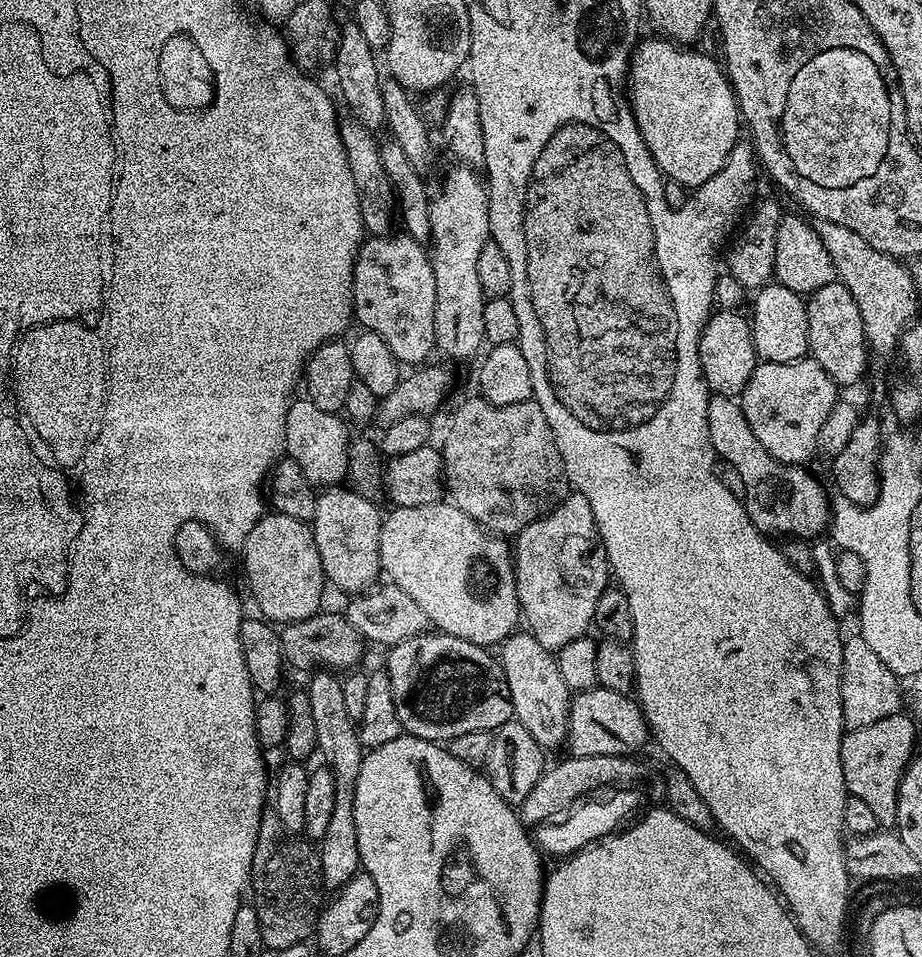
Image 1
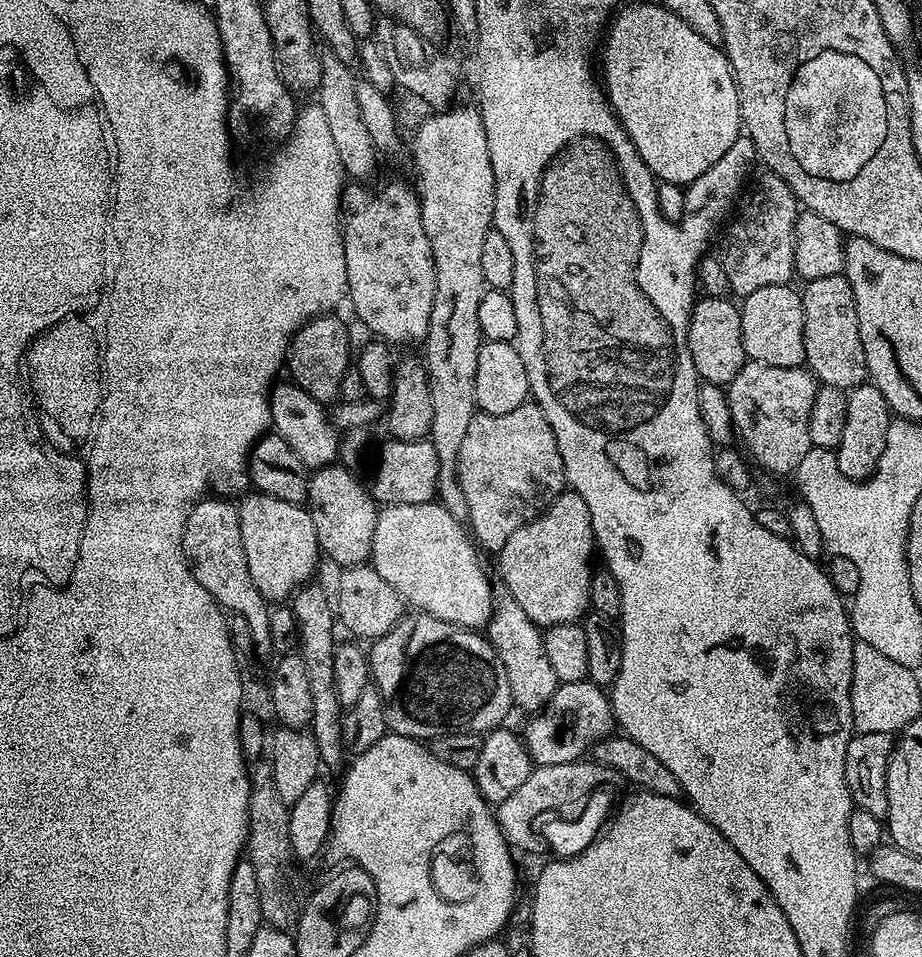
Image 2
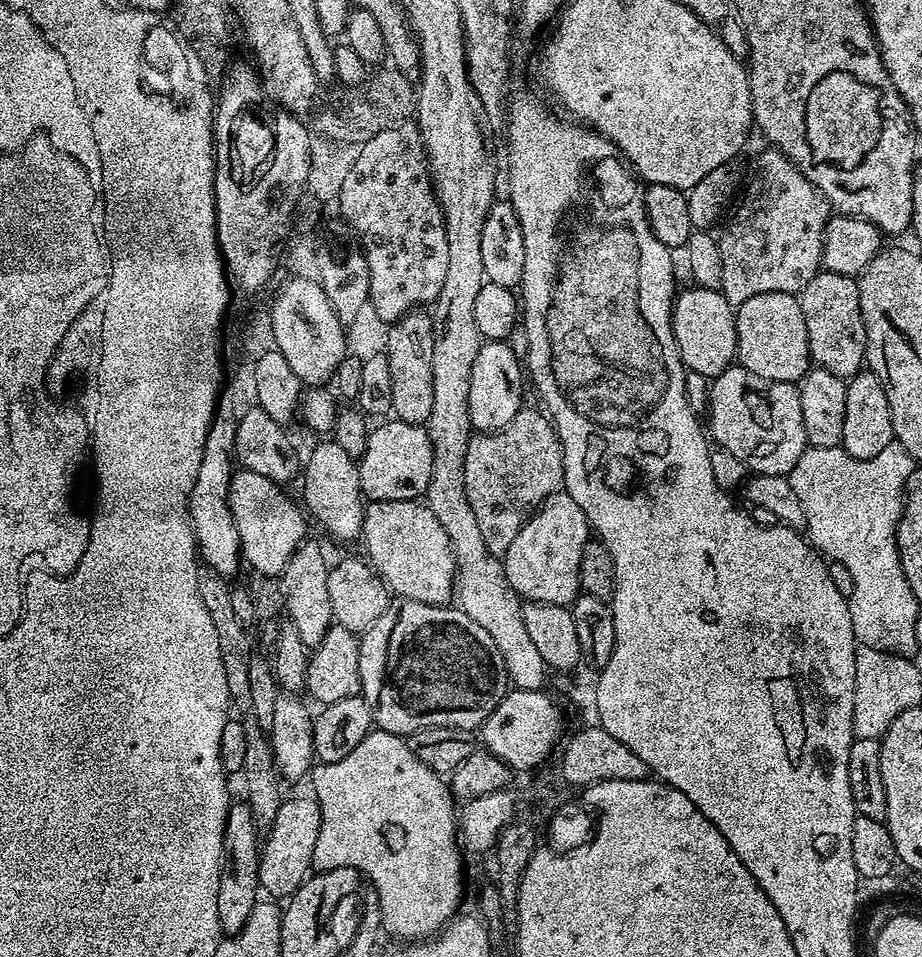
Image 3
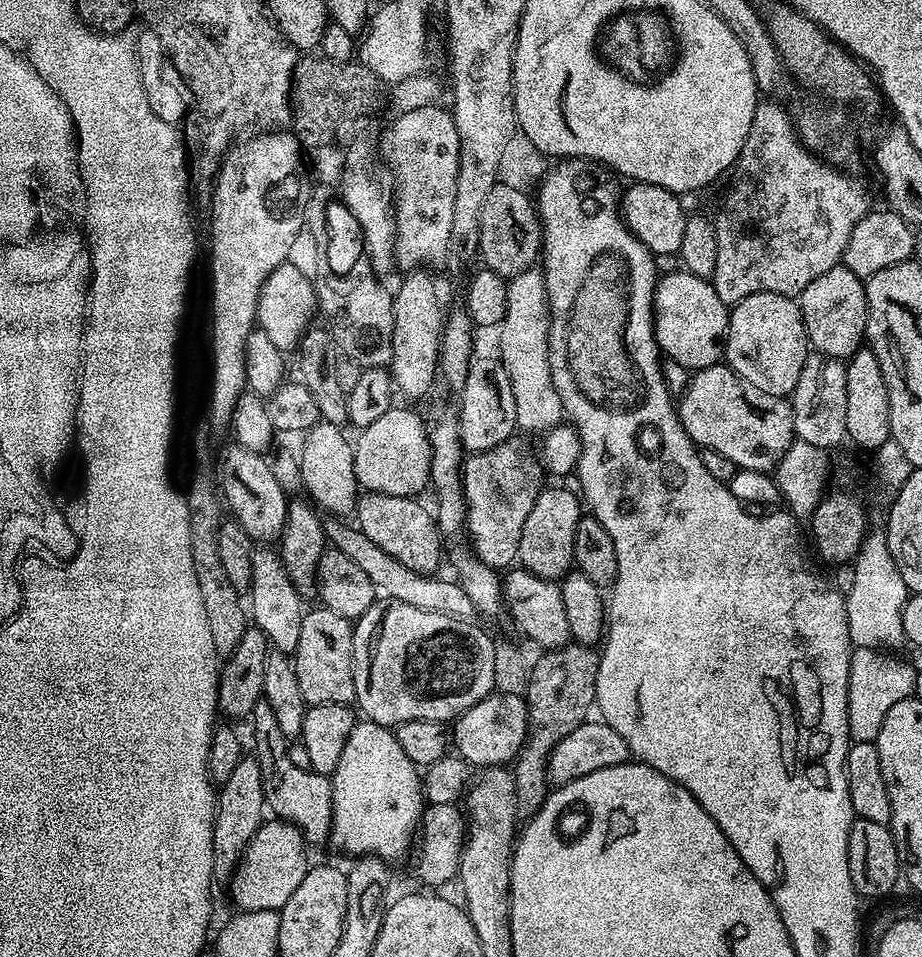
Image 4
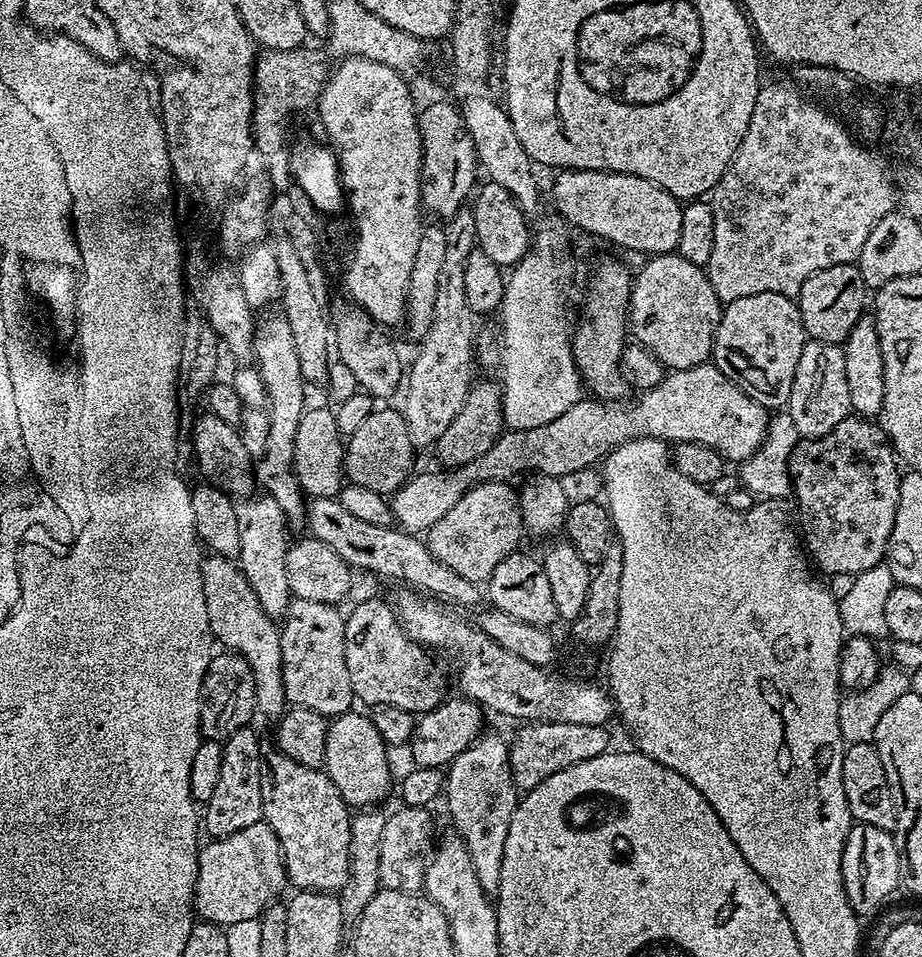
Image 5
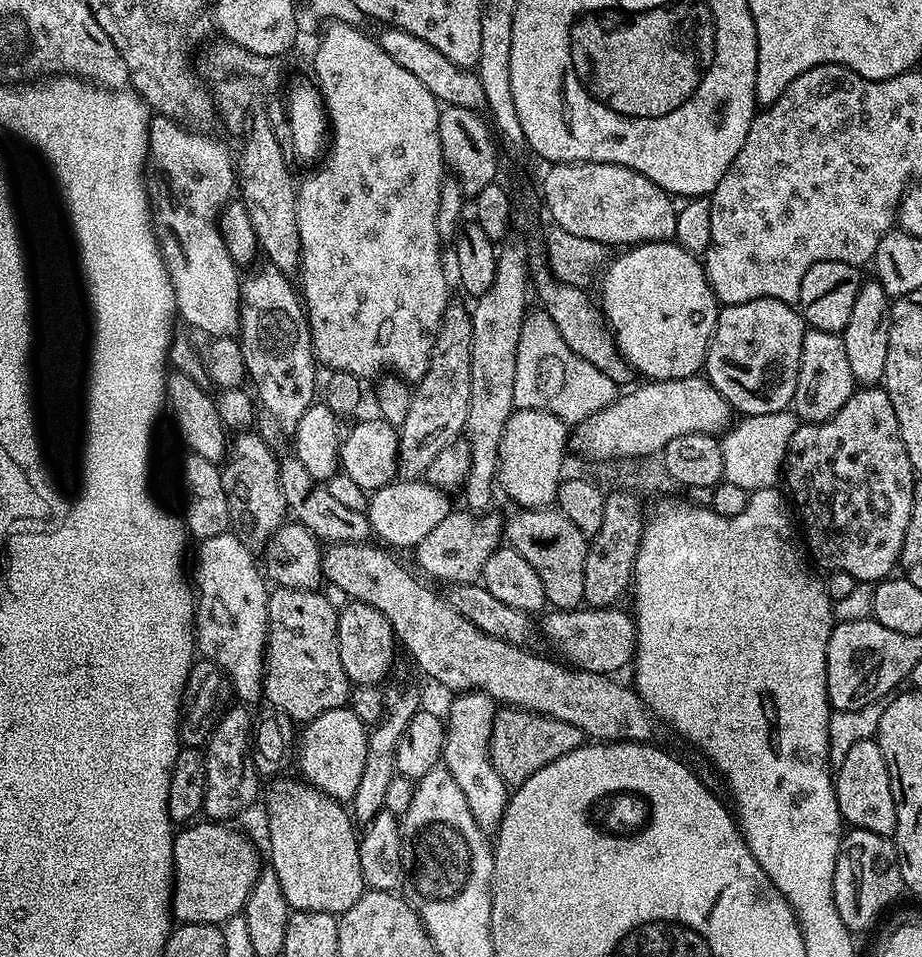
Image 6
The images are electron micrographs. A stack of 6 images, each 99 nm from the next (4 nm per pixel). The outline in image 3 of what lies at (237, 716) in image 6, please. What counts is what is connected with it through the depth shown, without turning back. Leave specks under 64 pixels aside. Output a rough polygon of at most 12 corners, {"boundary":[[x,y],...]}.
{"boundary":[[246,802],[222,830],[218,922],[237,936],[258,903],[262,836]]}

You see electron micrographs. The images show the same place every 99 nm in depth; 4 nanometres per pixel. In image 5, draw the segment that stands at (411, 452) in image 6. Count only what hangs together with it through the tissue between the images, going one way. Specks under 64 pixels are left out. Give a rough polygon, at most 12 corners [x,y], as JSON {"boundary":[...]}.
{"boundary":[[474,214],[445,227],[433,322],[406,372],[417,449],[435,445],[472,389],[477,313],[466,302]]}

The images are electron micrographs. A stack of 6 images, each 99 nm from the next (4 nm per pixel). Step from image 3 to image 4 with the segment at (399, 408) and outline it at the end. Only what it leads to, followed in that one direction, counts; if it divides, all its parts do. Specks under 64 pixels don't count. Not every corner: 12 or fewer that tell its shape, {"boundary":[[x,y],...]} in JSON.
{"boundary":[[425,269],[393,295],[393,387],[432,388],[446,319]]}

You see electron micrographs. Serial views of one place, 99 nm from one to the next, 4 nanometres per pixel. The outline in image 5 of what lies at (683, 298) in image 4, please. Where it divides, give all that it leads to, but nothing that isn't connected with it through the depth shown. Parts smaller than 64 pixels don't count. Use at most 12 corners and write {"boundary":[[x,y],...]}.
{"boundary":[[653,256],[630,332],[665,369],[712,355],[722,301],[701,265]]}

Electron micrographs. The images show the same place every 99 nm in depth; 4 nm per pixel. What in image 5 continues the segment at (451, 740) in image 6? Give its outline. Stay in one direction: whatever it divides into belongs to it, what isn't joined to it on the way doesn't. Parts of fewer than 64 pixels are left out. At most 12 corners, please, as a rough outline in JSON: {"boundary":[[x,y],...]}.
{"boundary":[[485,731],[446,768],[442,796],[482,890],[495,894],[518,789]]}

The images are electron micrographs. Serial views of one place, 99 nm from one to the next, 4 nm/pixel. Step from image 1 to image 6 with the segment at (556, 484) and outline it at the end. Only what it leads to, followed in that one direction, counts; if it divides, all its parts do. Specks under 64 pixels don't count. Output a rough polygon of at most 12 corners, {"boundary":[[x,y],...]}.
{"boundary":[[449,511],[415,546],[445,586],[479,581],[502,520]]}

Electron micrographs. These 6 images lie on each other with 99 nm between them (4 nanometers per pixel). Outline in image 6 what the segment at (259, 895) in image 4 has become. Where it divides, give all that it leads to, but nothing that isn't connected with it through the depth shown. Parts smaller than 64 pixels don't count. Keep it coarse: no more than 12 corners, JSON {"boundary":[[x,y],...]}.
{"boundary":[[220,822],[172,841],[172,915],[222,926],[262,865]]}

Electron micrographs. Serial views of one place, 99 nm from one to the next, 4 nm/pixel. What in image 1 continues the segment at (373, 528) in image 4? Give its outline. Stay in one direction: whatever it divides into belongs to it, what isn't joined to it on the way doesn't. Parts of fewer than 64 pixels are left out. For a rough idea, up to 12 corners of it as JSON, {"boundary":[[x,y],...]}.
{"boundary":[[451,502],[393,507],[383,575],[433,629],[517,631],[513,549]]}

